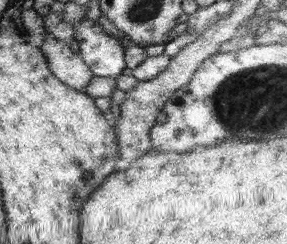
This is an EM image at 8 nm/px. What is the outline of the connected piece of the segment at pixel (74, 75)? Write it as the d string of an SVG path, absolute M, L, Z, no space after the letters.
M47 34L43 44L39 47L45 55L48 66L53 75L77 91L86 93L86 87L94 78L89 66L77 53L73 53L67 44Z

